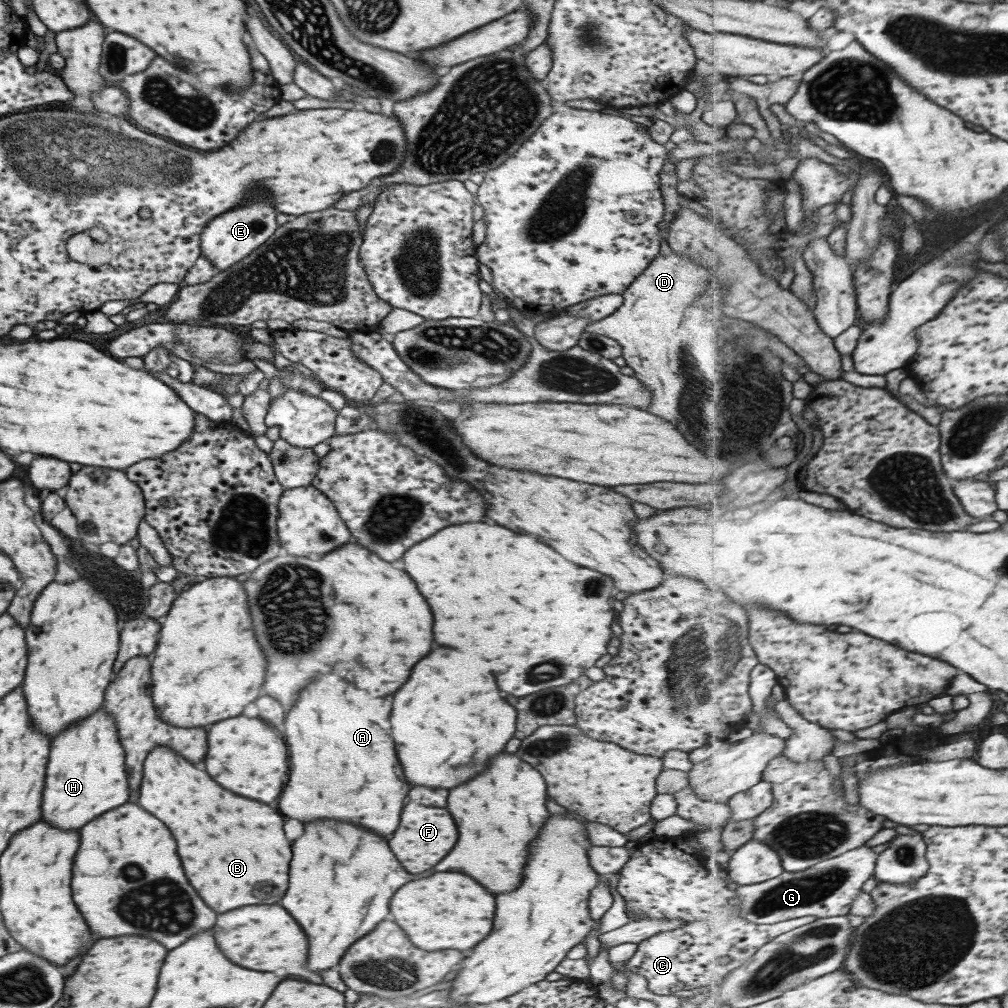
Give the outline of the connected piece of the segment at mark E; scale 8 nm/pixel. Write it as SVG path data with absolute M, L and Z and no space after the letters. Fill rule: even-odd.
M253 194L251 200L241 204L237 208L230 208L220 215L208 220L202 228L200 234L200 254L216 268L217 272L225 270L237 261L244 259L251 251L255 250L260 244L273 234L278 227L275 221L275 210L273 202L265 194Z

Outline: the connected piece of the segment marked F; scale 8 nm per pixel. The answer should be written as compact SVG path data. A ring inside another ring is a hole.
M413 786L407 792L407 796L403 798L405 806L401 810L401 816L399 816L399 826L391 834L389 848L395 854L395 858L399 860L399 864L409 874L419 874L419 872L425 872L431 866L435 866L453 848L453 844L457 840L455 824L453 824L449 812L443 808L445 798L447 798L447 790L421 788L421 786ZM421 866L425 866L425 868L421 868Z

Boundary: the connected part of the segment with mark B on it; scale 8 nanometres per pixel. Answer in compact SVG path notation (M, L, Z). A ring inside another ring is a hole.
M153 747L146 754L137 804L169 828L177 842L177 854L189 884L217 914L247 904L273 904L283 896L287 888L287 860L291 860L291 850L281 830L283 818L273 808L225 792L225 788L213 782L203 770L197 770L181 756L169 752L167 747ZM257 884L261 884L261 896L253 896Z

